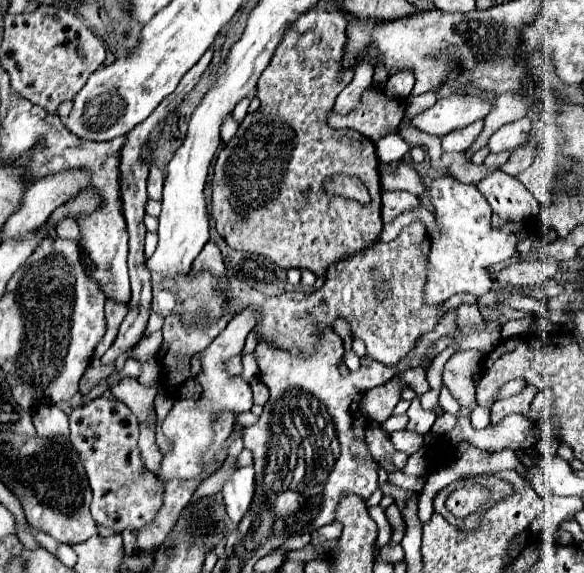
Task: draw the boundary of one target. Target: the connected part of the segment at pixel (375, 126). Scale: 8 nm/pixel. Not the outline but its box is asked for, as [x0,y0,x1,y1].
[330,87,404,141]

